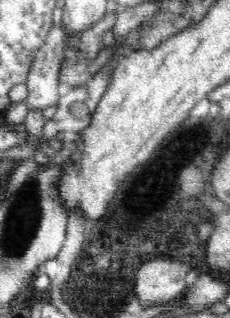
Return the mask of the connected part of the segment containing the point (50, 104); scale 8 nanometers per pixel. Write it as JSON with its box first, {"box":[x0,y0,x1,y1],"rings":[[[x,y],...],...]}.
{"box":[25,23,68,111],"rings":[[[53,23],[49,31],[45,45],[37,52],[25,80],[28,90],[25,104],[35,111],[54,110],[62,93],[58,78],[68,43],[67,33],[62,28],[62,23],[60,26]]]}

